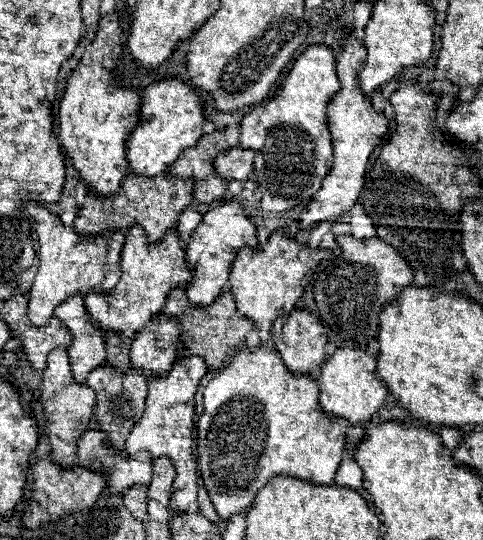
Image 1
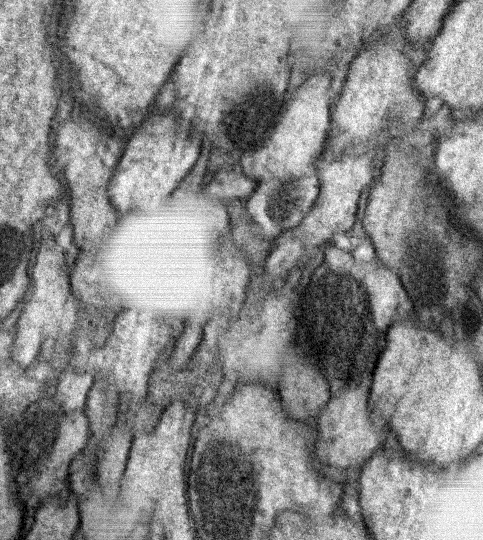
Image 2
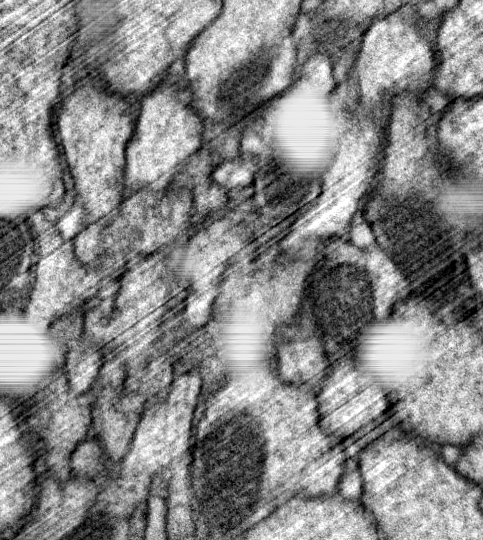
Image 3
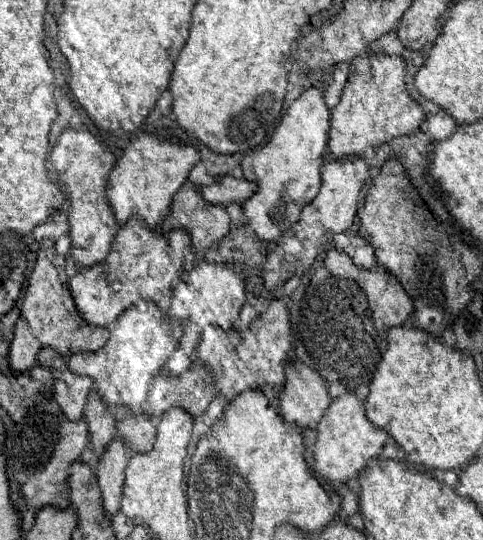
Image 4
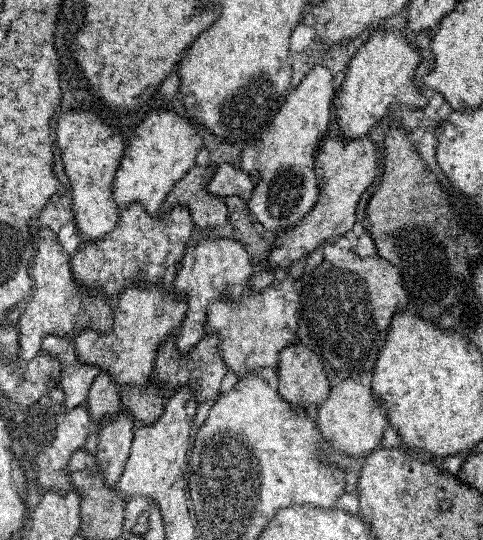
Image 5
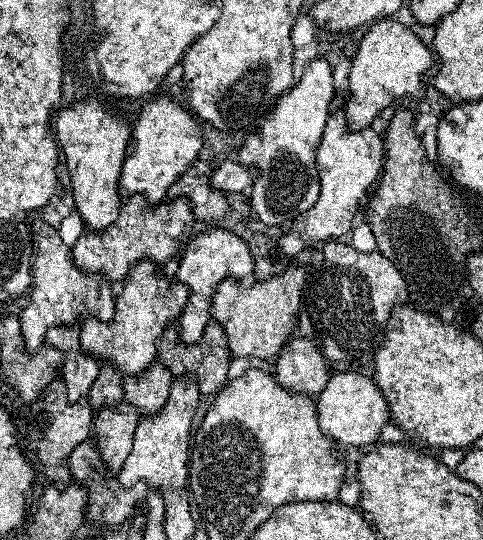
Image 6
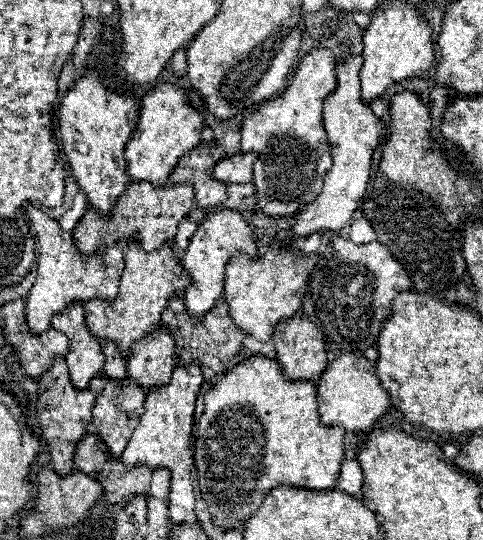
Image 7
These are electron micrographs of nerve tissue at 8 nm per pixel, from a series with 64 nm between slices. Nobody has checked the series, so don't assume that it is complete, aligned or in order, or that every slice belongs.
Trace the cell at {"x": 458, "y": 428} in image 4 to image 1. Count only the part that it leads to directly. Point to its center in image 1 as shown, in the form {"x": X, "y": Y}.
{"x": 436, "y": 354}

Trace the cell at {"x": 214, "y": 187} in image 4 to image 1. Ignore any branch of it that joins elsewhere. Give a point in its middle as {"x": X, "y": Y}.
{"x": 236, "y": 163}

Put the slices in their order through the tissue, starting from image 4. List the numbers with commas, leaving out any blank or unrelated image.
4, 2, 5, 6, 3, 7, 1

